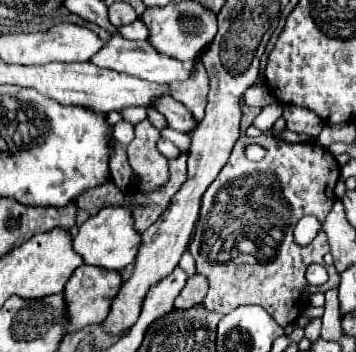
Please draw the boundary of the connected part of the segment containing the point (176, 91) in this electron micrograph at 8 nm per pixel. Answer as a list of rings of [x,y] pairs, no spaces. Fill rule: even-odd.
[[[196,61],[196,75],[192,75],[192,79],[186,79],[184,83],[170,83],[168,87],[172,87],[172,97],[184,103],[188,111],[192,111],[196,121],[204,117],[206,95],[208,95],[208,75],[202,61]]]

